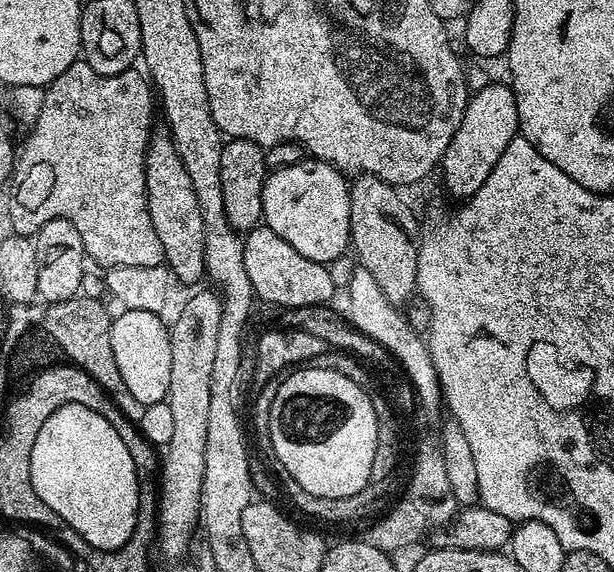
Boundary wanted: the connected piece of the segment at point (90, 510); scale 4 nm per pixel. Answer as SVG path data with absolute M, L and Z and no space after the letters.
M67 403L52 413L45 425L41 425L41 433L37 433L33 441L31 484L33 489L37 489L41 501L45 501L45 505L49 505L64 524L75 529L90 547L99 551L118 551L135 532L141 508L133 457L129 457L125 441L117 437L117 429L113 429L101 413L85 409L85 405Z

